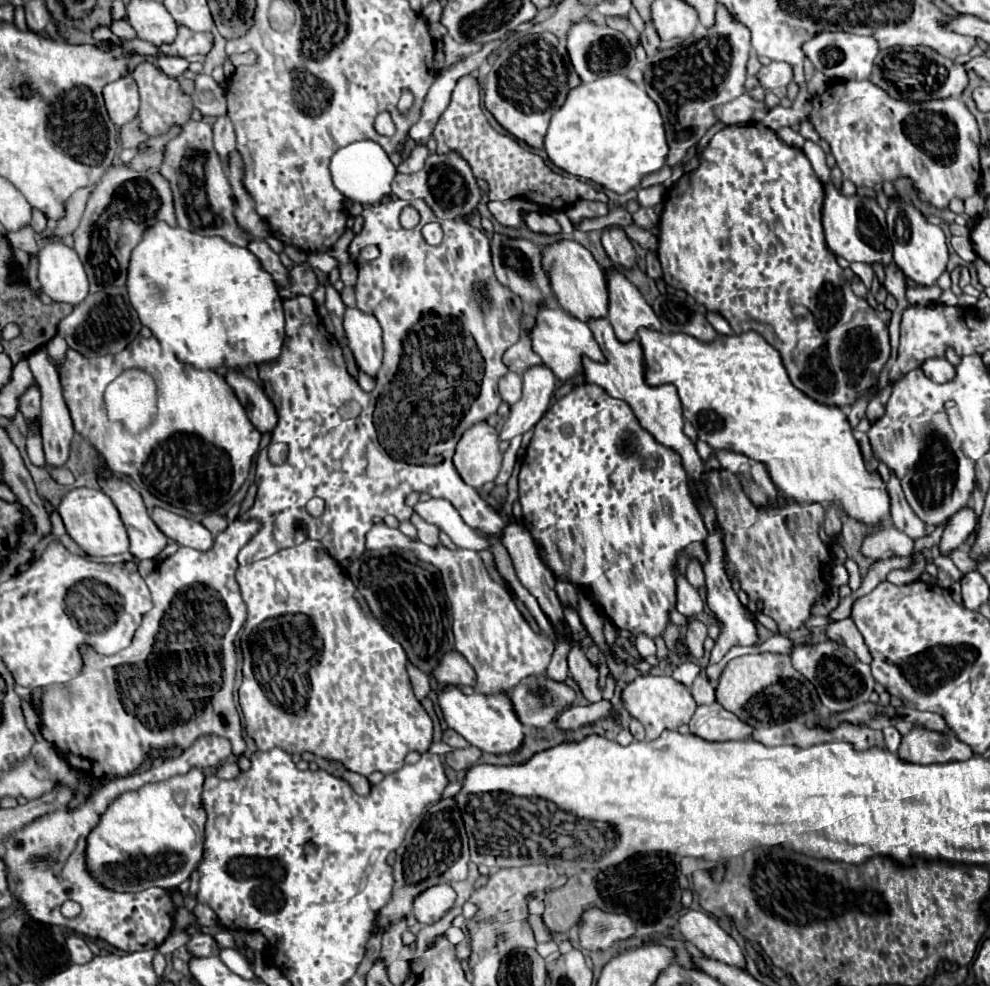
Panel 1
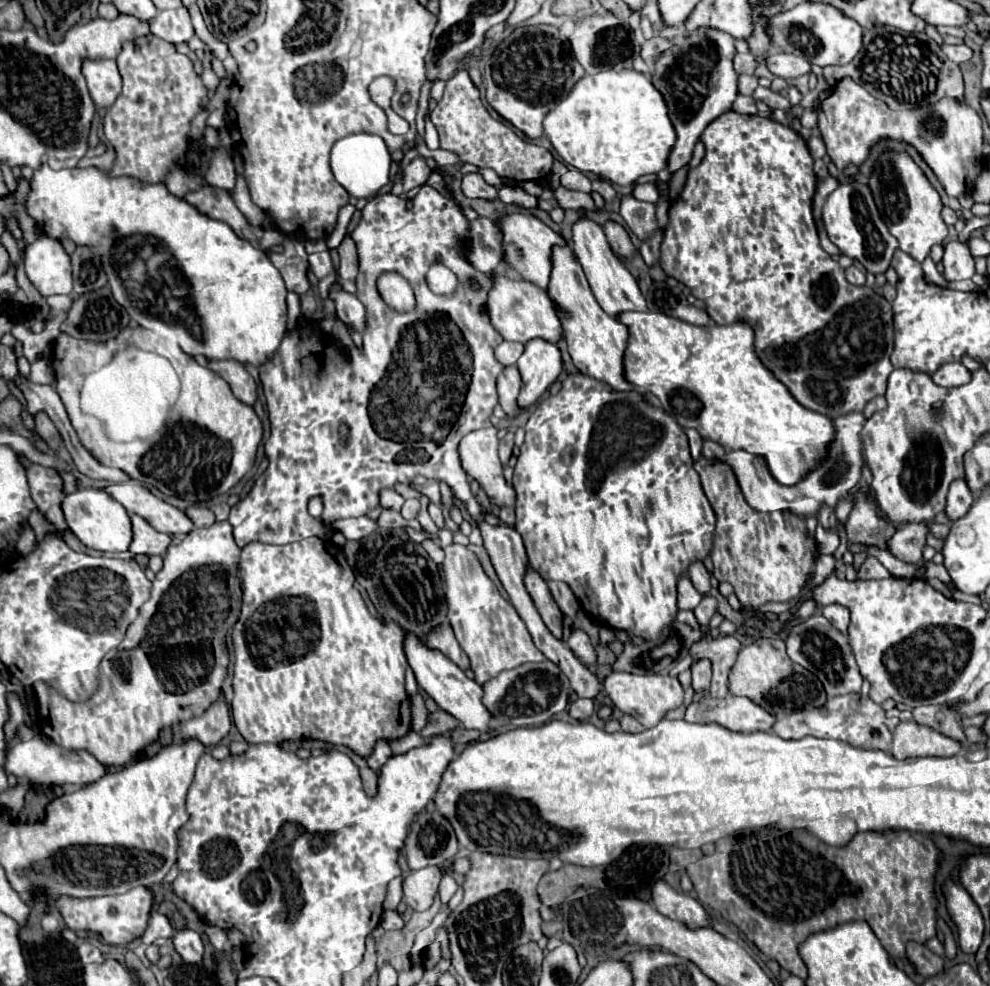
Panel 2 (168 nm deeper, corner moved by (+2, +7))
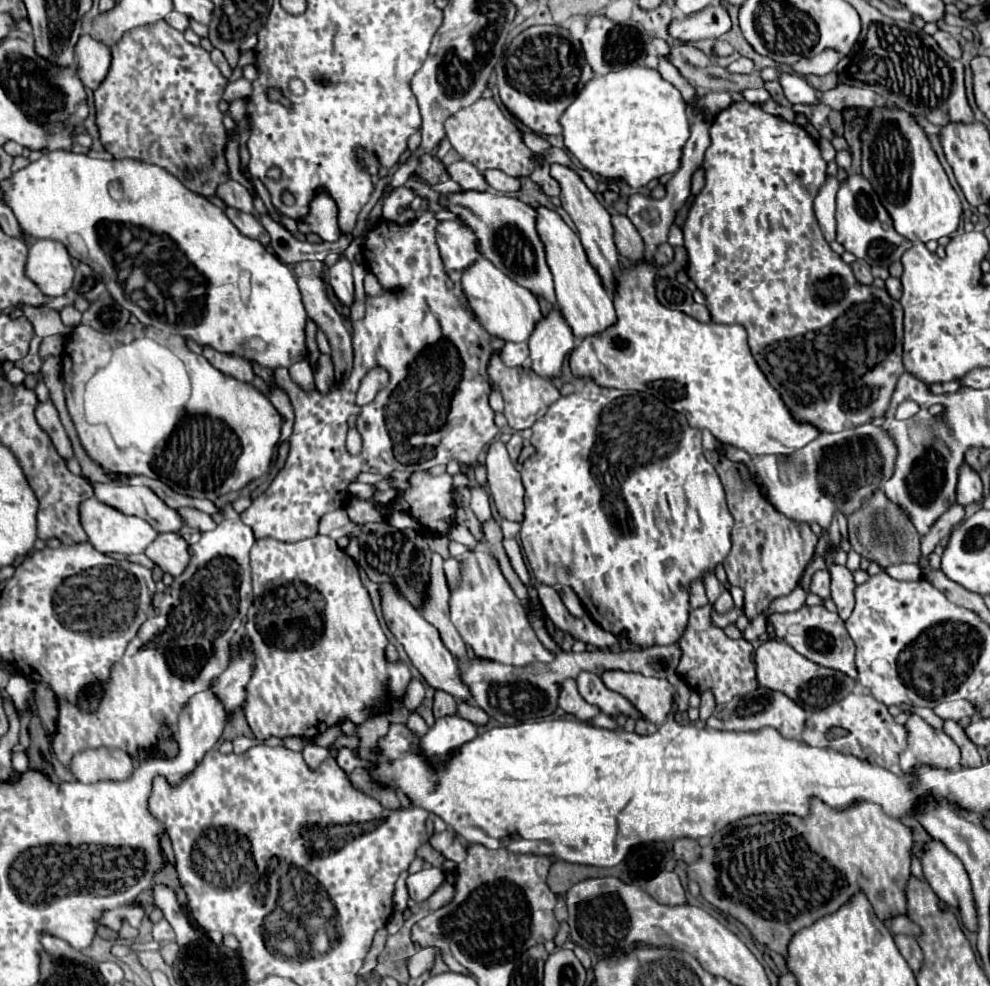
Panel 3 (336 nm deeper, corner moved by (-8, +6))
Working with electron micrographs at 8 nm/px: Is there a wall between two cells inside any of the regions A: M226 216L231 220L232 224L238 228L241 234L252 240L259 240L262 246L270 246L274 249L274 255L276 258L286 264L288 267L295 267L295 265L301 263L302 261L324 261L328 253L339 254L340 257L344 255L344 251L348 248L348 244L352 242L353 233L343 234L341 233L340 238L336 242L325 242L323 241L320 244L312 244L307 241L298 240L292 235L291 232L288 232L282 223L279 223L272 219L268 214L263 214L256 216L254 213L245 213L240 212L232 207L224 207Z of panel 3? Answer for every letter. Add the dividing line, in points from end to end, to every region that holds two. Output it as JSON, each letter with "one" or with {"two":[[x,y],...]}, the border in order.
{"A":{"two":[[258,216],[259,222],[270,238],[270,243]]}}

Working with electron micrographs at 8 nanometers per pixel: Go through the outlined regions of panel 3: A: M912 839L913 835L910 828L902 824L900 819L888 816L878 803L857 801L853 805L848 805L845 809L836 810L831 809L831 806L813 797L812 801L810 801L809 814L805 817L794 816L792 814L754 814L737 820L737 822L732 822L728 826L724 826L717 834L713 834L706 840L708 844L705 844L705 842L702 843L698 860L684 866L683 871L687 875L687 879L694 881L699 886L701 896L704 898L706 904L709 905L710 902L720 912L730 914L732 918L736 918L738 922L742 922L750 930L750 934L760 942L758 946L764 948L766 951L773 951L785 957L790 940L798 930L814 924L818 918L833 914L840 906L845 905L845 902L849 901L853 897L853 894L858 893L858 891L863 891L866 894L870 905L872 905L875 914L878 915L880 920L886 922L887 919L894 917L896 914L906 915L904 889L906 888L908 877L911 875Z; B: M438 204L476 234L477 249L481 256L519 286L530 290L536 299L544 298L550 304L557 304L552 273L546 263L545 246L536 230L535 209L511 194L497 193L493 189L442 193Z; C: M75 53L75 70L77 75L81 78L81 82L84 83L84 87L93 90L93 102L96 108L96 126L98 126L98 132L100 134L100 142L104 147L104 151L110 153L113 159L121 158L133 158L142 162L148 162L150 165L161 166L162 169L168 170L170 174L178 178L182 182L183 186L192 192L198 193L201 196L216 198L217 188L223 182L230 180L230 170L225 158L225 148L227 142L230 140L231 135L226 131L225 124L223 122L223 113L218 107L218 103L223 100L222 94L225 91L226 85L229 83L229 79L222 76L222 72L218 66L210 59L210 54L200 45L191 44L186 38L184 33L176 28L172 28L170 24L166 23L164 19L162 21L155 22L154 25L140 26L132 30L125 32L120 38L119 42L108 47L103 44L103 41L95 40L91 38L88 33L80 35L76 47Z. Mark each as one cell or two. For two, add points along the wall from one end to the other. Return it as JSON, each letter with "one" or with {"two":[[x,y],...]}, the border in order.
{"A":"one","B":"one","C":{"two":[[110,47],[109,67],[100,84],[93,90]]}}

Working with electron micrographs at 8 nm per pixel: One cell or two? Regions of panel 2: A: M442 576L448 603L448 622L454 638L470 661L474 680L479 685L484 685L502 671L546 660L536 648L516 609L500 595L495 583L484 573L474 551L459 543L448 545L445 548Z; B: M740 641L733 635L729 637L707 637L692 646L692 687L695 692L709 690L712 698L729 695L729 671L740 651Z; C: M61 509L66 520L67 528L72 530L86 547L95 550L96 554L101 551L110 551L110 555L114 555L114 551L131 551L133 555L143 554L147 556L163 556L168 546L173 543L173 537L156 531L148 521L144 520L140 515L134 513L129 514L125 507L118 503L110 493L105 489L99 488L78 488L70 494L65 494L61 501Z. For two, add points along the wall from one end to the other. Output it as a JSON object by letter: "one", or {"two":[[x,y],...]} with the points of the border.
{"A":"one","B":{"two":[[694,659],[706,657],[711,662],[712,674],[708,686],[709,689]]},"C":{"two":[[129,514],[132,533],[128,545],[129,549]]}}

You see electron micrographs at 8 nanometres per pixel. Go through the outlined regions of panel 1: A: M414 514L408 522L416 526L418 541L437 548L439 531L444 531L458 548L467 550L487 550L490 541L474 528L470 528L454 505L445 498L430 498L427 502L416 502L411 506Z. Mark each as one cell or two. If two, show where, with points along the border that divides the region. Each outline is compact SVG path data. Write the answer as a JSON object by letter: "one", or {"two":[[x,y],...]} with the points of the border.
{"A":{"two":[[414,513],[417,513],[425,521],[433,523],[439,530]]}}

